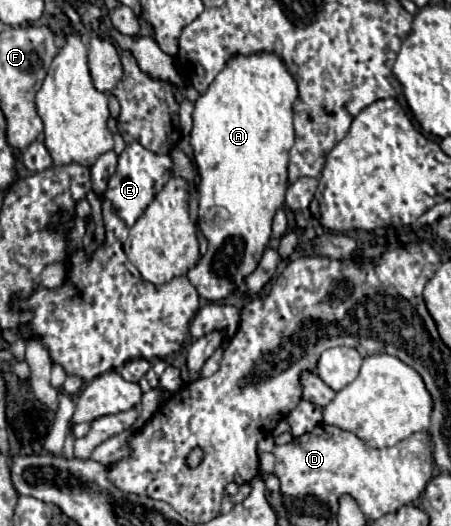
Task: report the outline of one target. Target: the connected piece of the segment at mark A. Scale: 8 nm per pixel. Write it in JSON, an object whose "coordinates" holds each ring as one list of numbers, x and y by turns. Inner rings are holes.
{"coordinates":[[255,52,249,56,237,54,233,56,227,66,217,74,217,78,211,82,211,86,207,88,207,92,203,92,193,108,193,130,191,130,191,146,195,150,195,160,197,160,198,173,201,174,201,184,198,187,199,193,199,230,203,232,203,236,207,238,207,254,199,260,199,264,195,268,191,268,187,272,189,282,195,286,195,290,199,292,201,298,207,300,221,300,225,296,229,296,231,292,235,292,237,288,241,288,243,280,257,268,269,238,271,238,271,222,273,216,277,212,277,208,283,206,285,202,285,190,288,187,287,166,289,160,289,150,295,144,295,132,293,132,293,102,297,98,297,82,291,76,291,72,287,70,287,64,281,60,281,56,273,54,273,52]]}

